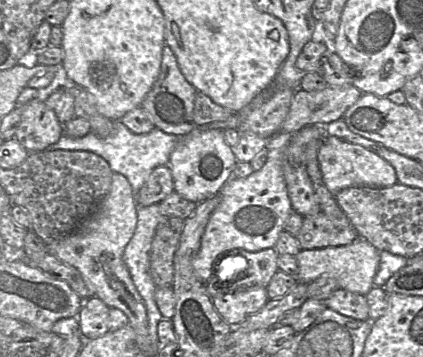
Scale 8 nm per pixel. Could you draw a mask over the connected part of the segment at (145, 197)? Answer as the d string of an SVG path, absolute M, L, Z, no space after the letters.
M167 165L154 168L142 185L136 204L139 207L146 207L160 203L174 191L172 173Z

